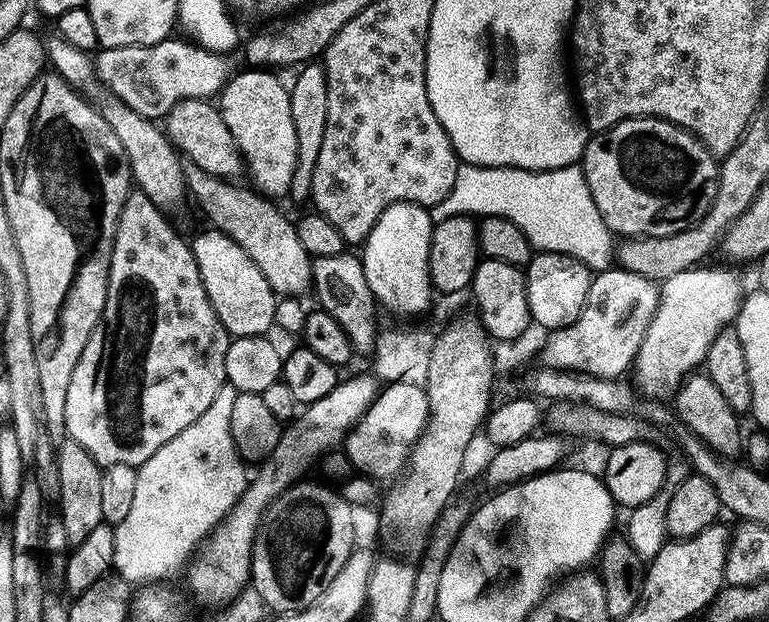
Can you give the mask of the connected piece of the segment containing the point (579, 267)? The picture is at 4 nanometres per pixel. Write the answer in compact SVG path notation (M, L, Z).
M537 251L524 272L526 298L533 321L537 325L541 324L544 330L565 328L573 324L588 305L593 275L593 269L585 266L578 258L557 252Z

